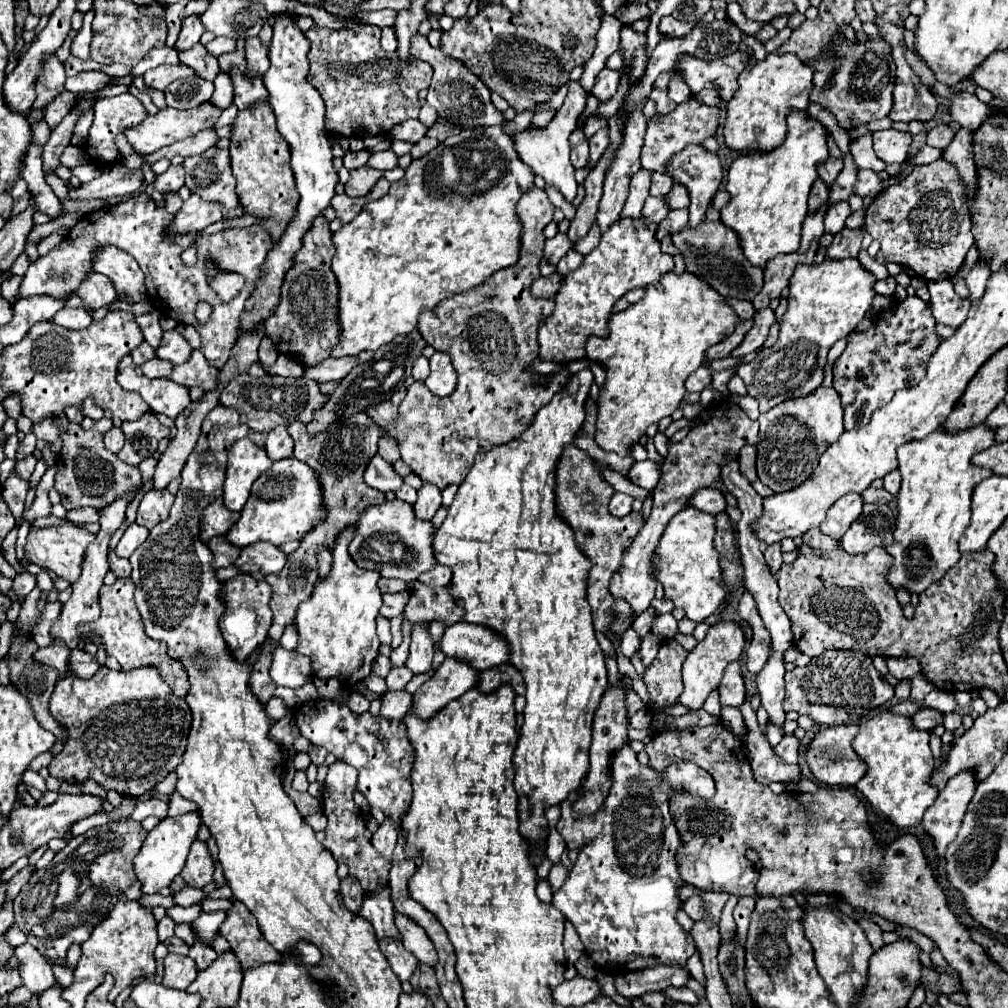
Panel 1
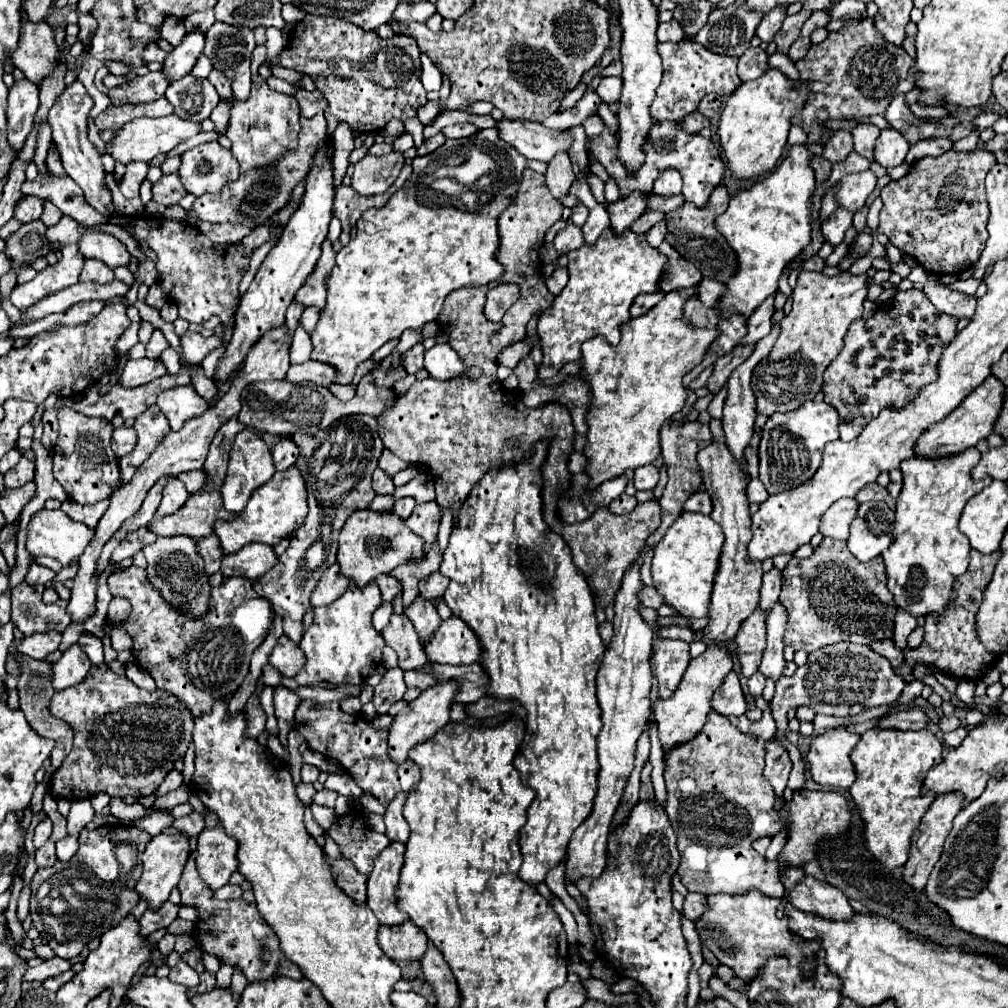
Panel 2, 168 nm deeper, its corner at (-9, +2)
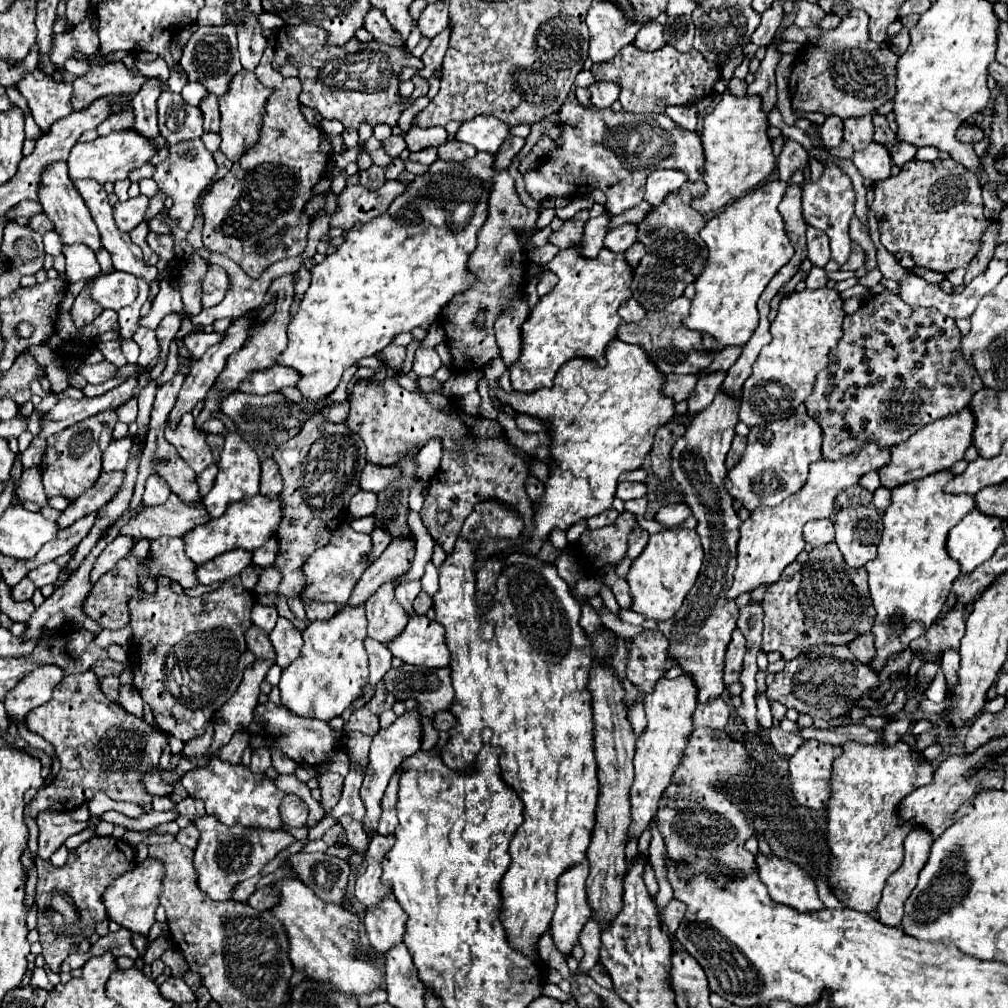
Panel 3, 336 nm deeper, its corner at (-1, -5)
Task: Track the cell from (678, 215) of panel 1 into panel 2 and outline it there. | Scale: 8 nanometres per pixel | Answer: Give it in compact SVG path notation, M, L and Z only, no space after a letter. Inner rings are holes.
M658 222L650 232L646 232L646 240L648 240L648 244L652 248L658 248L662 244L662 240L664 240L664 234L666 234L666 224Z

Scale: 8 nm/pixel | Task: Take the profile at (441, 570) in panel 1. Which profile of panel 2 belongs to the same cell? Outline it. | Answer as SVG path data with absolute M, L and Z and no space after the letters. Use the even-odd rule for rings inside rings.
M434 572L434 574L430 574L428 578L420 580L420 596L426 598L426 600L440 598L440 596L446 592L448 582L450 582L450 580L446 580L446 576L442 576L440 572Z

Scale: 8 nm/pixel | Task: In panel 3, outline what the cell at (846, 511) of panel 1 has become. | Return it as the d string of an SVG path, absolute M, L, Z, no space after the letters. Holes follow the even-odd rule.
M814 519L804 525L804 539L812 547L826 545L834 541L834 521L832 519Z

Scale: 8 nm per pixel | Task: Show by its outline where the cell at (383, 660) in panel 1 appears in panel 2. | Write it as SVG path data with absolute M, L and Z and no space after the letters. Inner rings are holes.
M390 668L382 676L382 682L374 688L374 700L372 702L380 714L386 714L394 702L402 700L404 692L406 692L404 672L400 668Z

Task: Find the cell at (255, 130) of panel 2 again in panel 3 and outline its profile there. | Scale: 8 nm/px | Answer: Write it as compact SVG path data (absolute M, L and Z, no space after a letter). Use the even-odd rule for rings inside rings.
M240 71L232 83L230 89L224 97L220 97L220 113L222 113L222 121L220 121L220 135L222 135L222 145L220 151L232 161L238 163L240 157L250 151L258 139L260 139L260 129L262 129L262 119L266 115L266 103L270 97L270 89L264 87L254 73L250 71Z

